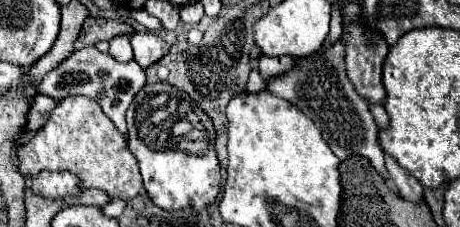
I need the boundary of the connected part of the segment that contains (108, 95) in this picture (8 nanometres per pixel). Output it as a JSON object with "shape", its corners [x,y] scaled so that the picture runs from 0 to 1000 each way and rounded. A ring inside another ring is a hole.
{"shape":[[[183,207],[161,225],[143,269],[135,269],[122,304],[113,304],[83,374],[83,410],[96,410],[122,436],[148,427],[148,419],[183,419],[183,427],[209,436],[217,471],[226,480],[226,498],[248,533],[252,568],[261,568],[261,595],[278,626],[270,498],[278,463],[287,454],[291,419],[313,374],[317,374],[317,313],[304,286],[296,286],[296,269],[257,278],[235,233],[217,233],[209,207]]]}

